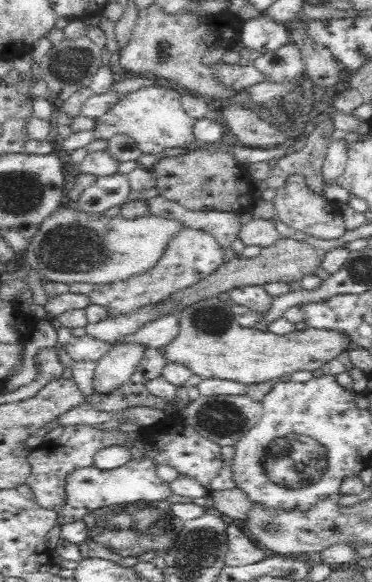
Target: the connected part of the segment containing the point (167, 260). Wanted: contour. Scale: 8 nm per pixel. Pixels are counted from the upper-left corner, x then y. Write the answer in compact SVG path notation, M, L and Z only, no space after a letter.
M184 227L167 241L165 251L151 269L123 281L94 284L92 291L86 295L87 302L106 307L109 316L125 315L137 307L167 300L171 294L198 284L215 273L223 262L223 247L213 236L205 231Z

